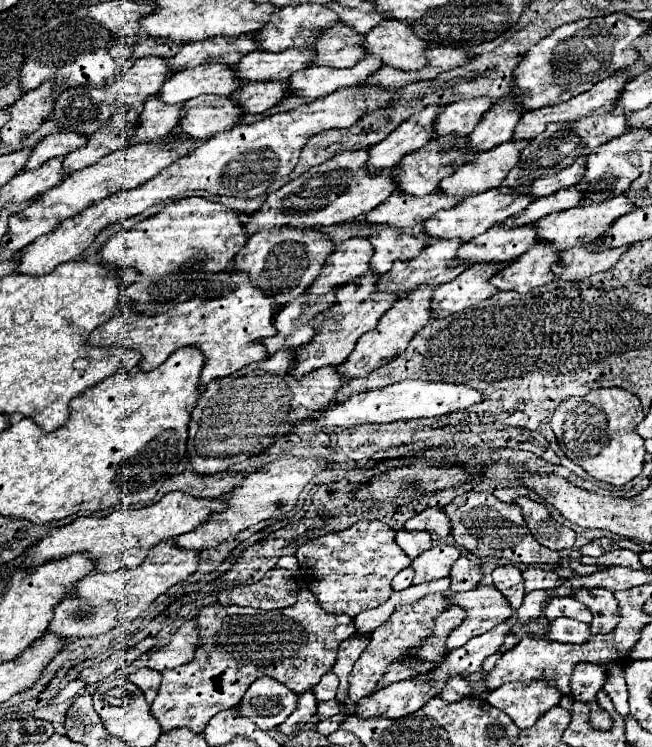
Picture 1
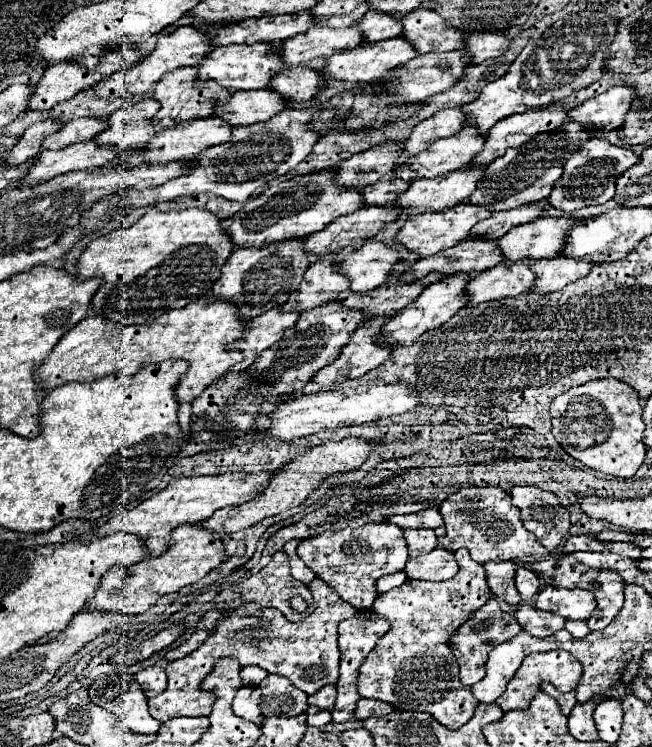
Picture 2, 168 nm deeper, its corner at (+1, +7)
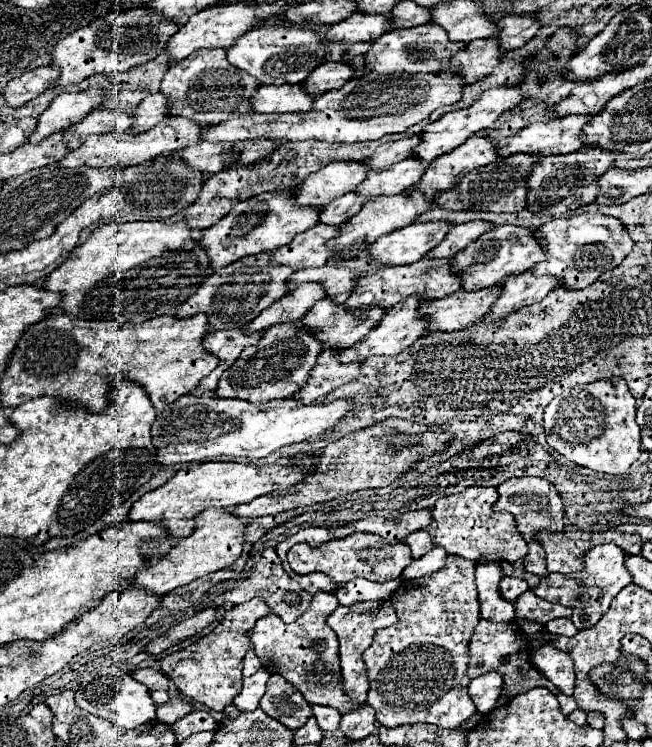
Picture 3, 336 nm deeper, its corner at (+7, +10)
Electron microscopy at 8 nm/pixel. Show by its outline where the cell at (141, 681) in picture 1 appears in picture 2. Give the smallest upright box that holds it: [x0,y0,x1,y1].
[135,665,167,697]

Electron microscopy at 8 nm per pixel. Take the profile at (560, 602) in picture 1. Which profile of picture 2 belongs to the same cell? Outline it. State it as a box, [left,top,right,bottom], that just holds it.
[535,585,595,621]

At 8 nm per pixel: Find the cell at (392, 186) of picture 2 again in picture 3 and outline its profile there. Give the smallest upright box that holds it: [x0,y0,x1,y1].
[319,192,365,224]

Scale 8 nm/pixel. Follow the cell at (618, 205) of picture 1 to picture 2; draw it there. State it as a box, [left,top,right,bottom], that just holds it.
[499,217,577,261]

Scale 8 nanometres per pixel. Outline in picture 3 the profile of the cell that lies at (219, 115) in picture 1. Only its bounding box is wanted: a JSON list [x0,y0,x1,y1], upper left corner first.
[251,84,313,114]

